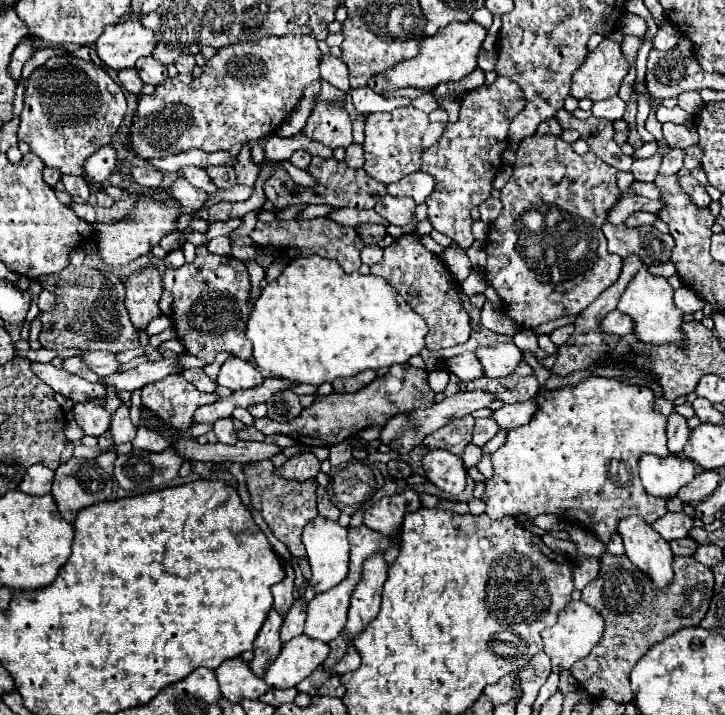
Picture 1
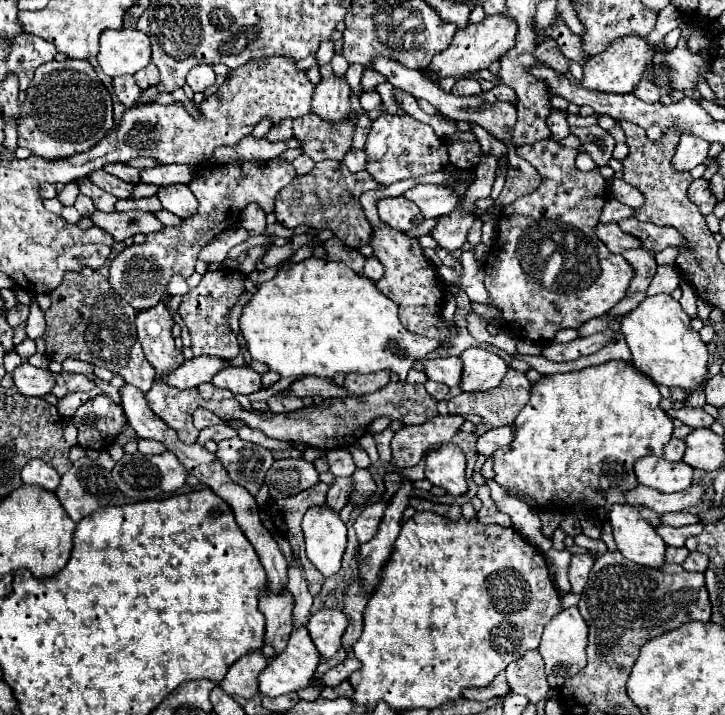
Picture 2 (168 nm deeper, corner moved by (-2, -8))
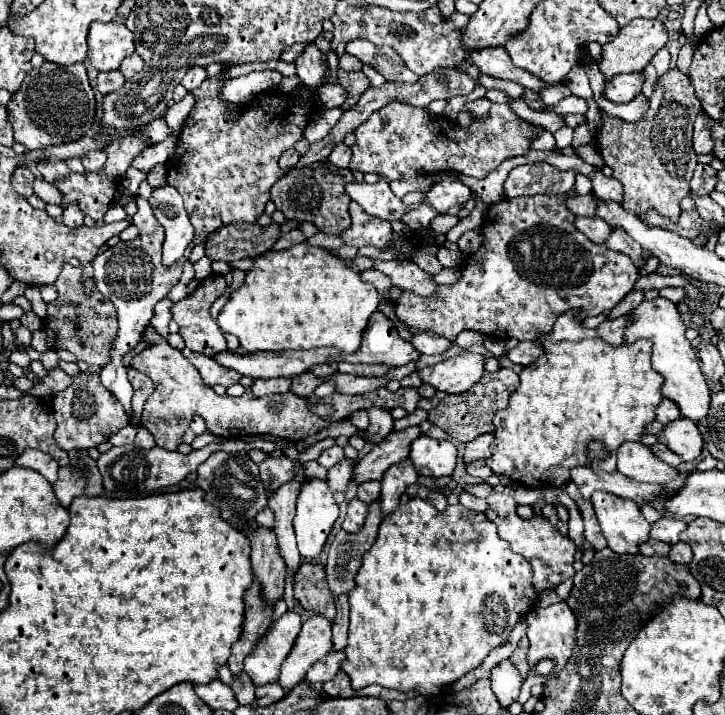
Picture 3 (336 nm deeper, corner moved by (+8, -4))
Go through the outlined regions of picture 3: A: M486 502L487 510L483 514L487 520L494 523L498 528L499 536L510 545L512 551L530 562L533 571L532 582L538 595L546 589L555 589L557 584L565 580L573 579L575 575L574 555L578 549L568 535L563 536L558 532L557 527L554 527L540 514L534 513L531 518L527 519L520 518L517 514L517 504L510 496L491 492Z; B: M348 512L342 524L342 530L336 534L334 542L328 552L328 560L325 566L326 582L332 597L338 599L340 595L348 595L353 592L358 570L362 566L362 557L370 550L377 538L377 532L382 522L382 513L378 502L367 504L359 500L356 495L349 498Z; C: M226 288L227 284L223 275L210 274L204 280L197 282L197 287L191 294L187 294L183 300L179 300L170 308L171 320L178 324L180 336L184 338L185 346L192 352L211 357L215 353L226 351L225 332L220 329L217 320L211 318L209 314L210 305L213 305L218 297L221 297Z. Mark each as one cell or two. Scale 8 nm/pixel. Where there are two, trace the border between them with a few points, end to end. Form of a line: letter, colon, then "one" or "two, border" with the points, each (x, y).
A: one
B: two, border (370, 504), (362, 527), (355, 532), (347, 532), (342, 529)
C: one

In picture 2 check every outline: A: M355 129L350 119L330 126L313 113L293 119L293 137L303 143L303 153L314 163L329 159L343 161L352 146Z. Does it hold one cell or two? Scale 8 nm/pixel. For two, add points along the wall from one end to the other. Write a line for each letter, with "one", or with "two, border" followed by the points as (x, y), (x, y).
A: one

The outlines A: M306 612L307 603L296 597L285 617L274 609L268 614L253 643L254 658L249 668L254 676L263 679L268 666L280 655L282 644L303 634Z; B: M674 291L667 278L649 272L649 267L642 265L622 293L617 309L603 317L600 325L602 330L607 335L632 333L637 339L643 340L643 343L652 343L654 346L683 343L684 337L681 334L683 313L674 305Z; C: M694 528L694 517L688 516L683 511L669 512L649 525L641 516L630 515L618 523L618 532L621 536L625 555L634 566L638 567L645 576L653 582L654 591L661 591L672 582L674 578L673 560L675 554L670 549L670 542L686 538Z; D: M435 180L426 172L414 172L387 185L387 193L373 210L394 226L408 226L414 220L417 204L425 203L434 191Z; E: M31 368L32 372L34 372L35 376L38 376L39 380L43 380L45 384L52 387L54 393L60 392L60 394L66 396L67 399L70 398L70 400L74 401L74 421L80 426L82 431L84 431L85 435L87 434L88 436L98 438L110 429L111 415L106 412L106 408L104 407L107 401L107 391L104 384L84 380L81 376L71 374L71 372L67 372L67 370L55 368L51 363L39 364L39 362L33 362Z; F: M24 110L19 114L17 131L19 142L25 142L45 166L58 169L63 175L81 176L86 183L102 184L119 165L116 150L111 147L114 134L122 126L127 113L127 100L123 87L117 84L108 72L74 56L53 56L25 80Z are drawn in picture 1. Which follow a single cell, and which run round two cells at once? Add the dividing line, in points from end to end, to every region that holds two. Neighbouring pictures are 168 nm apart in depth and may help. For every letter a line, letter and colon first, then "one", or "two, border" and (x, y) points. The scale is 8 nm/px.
A: two, border (284, 617), (278, 632), (279, 640), (282, 643)
B: two, border (617, 308), (619, 311), (627, 314), (633, 321), (634, 327), (631, 330), (632, 332)
C: two, border (651, 525), (659, 535), (669, 543)
D: two, border (386, 193), (394, 196), (407, 196), (416, 205)
E: two, border (75, 404), (96, 401), (103, 405)
F: two, border (110, 146), (103, 146), (85, 160), (85, 177)

